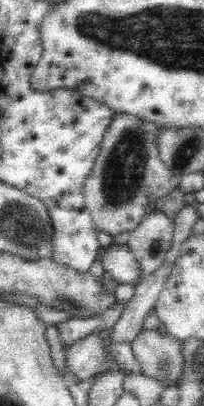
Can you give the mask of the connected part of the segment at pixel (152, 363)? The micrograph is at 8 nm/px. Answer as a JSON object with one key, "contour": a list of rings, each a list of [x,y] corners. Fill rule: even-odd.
{"contour":[[[158,329],[145,330],[135,338],[135,359],[139,364],[139,370],[143,375],[157,379],[168,386],[177,386],[182,375],[182,354],[180,340],[169,334],[161,334]]]}

